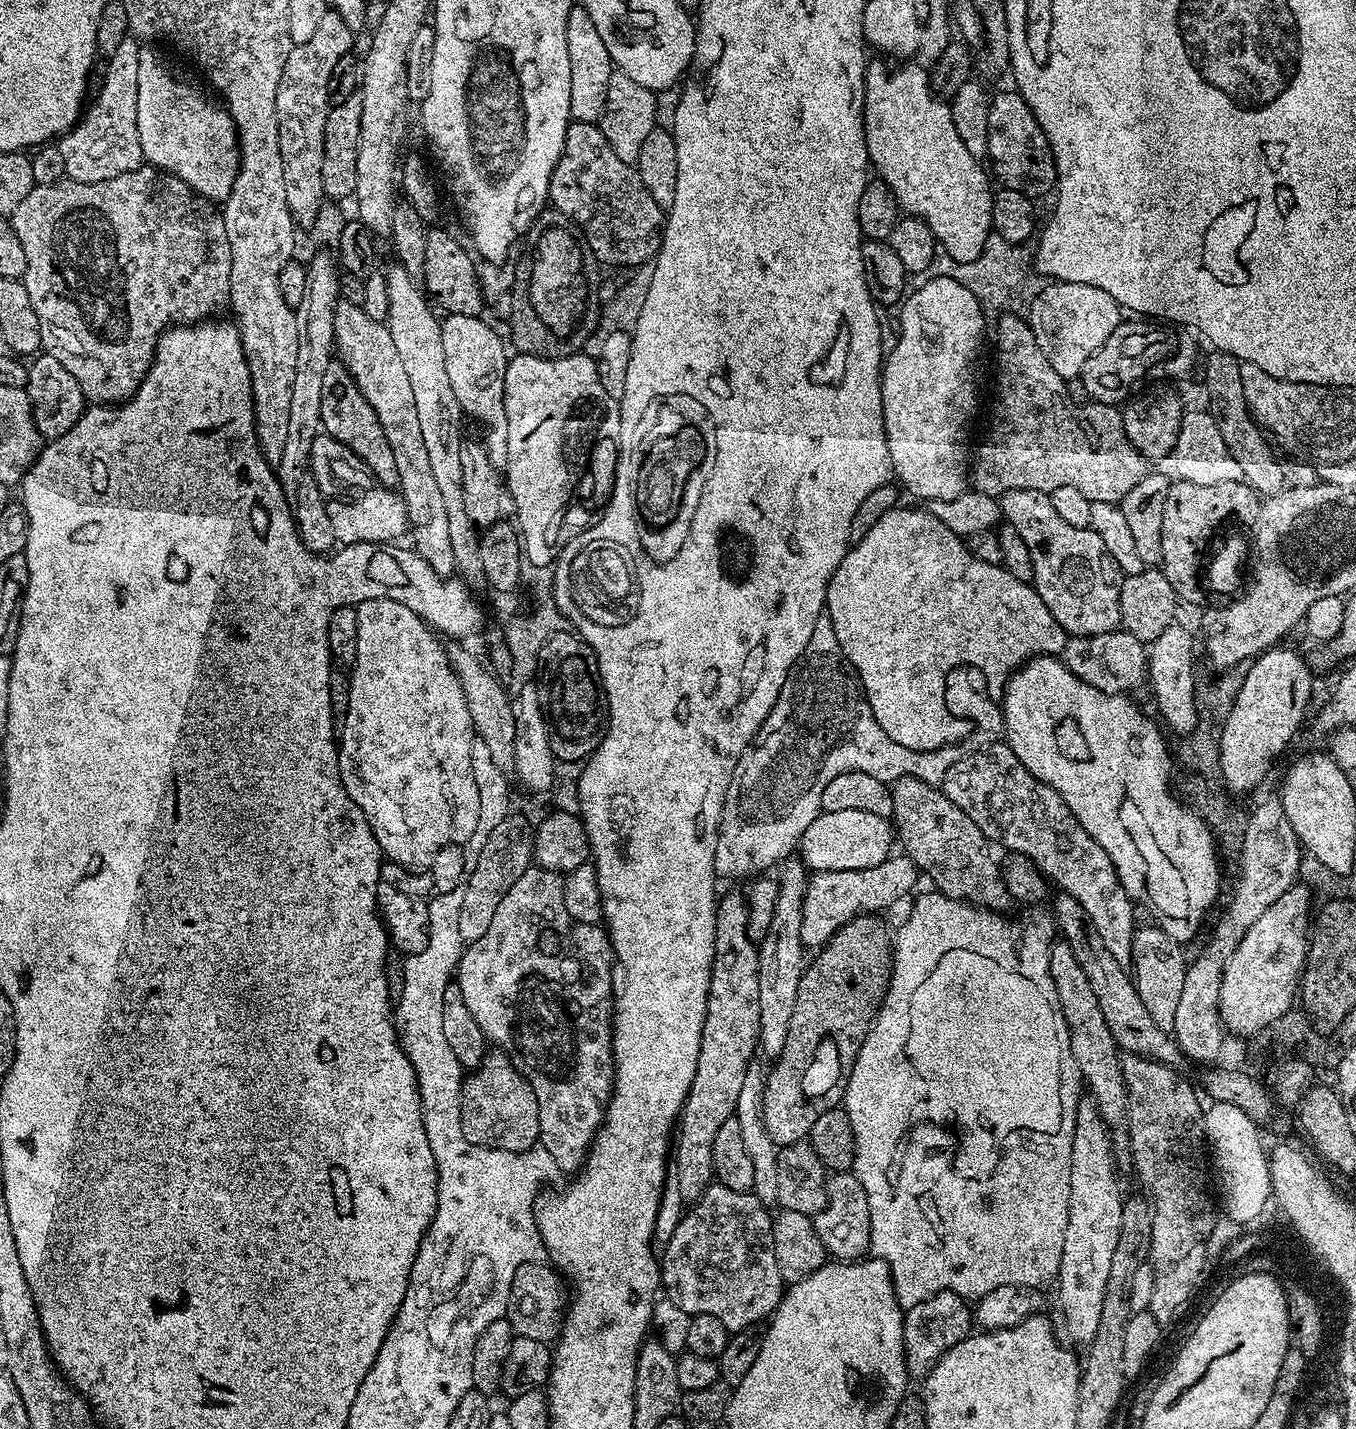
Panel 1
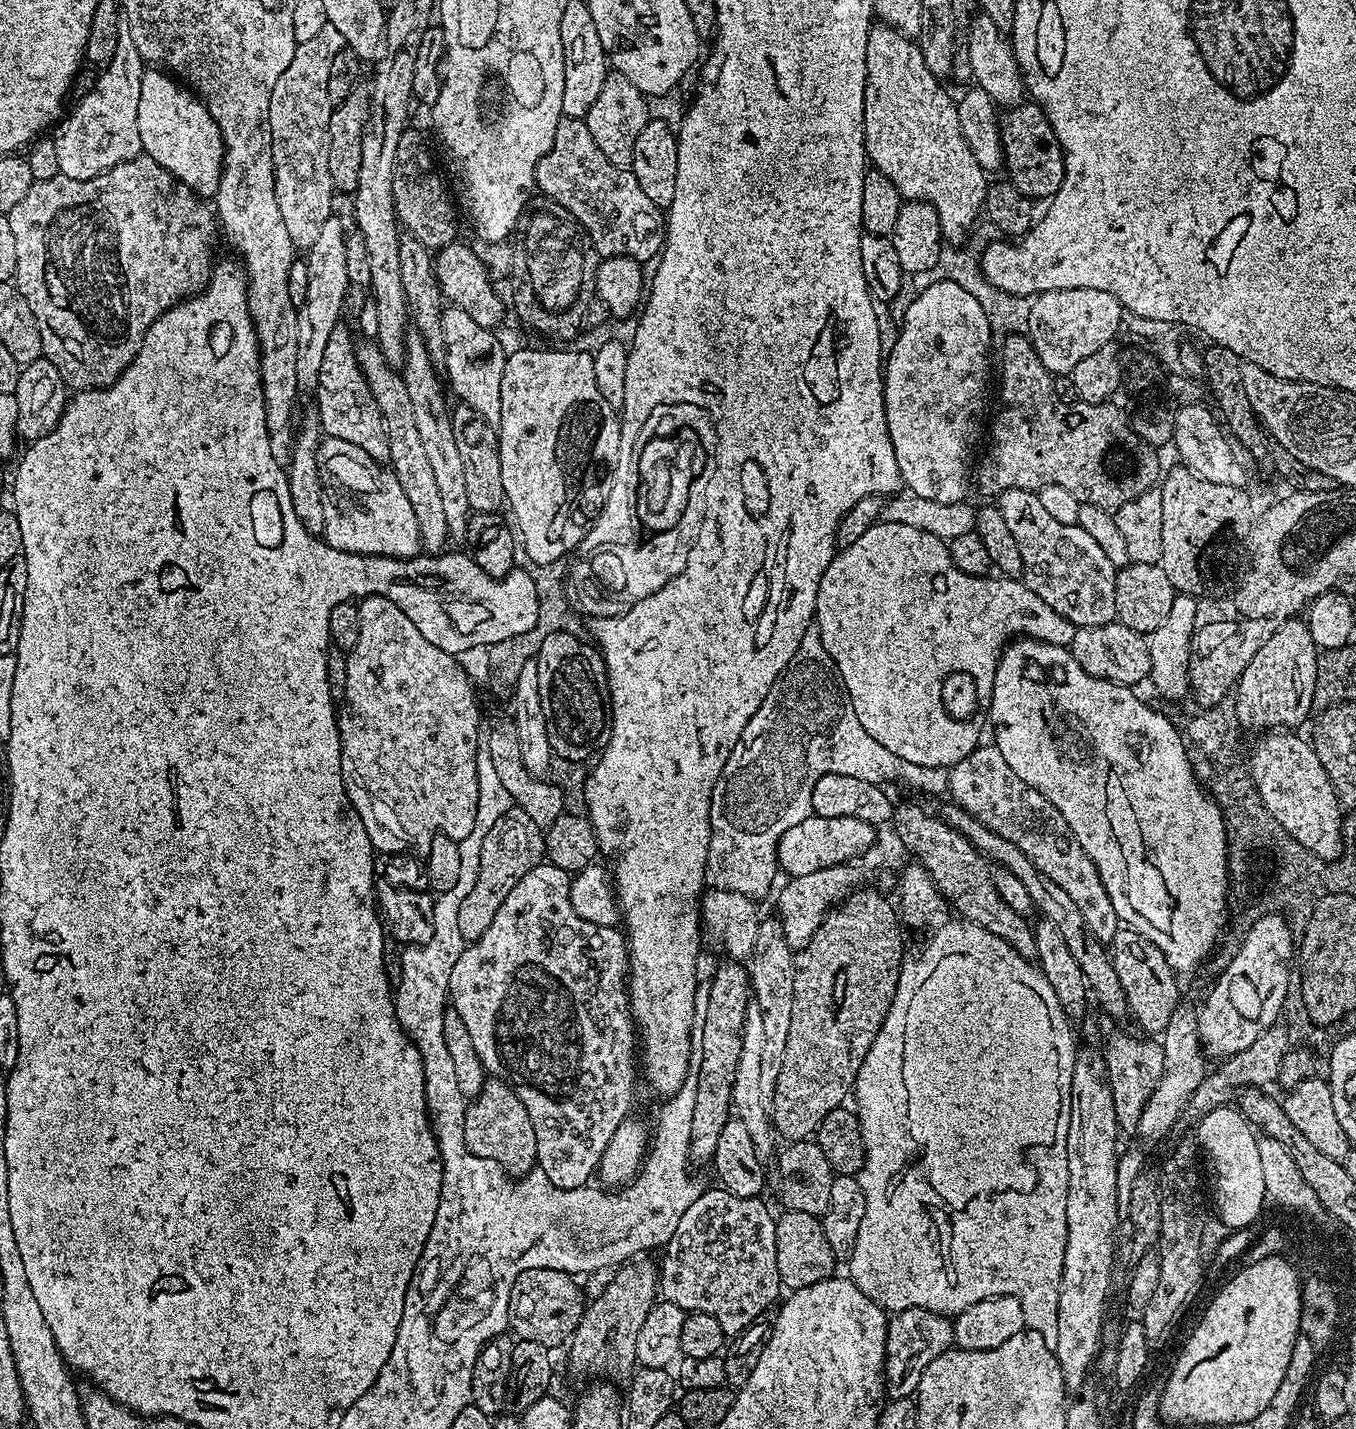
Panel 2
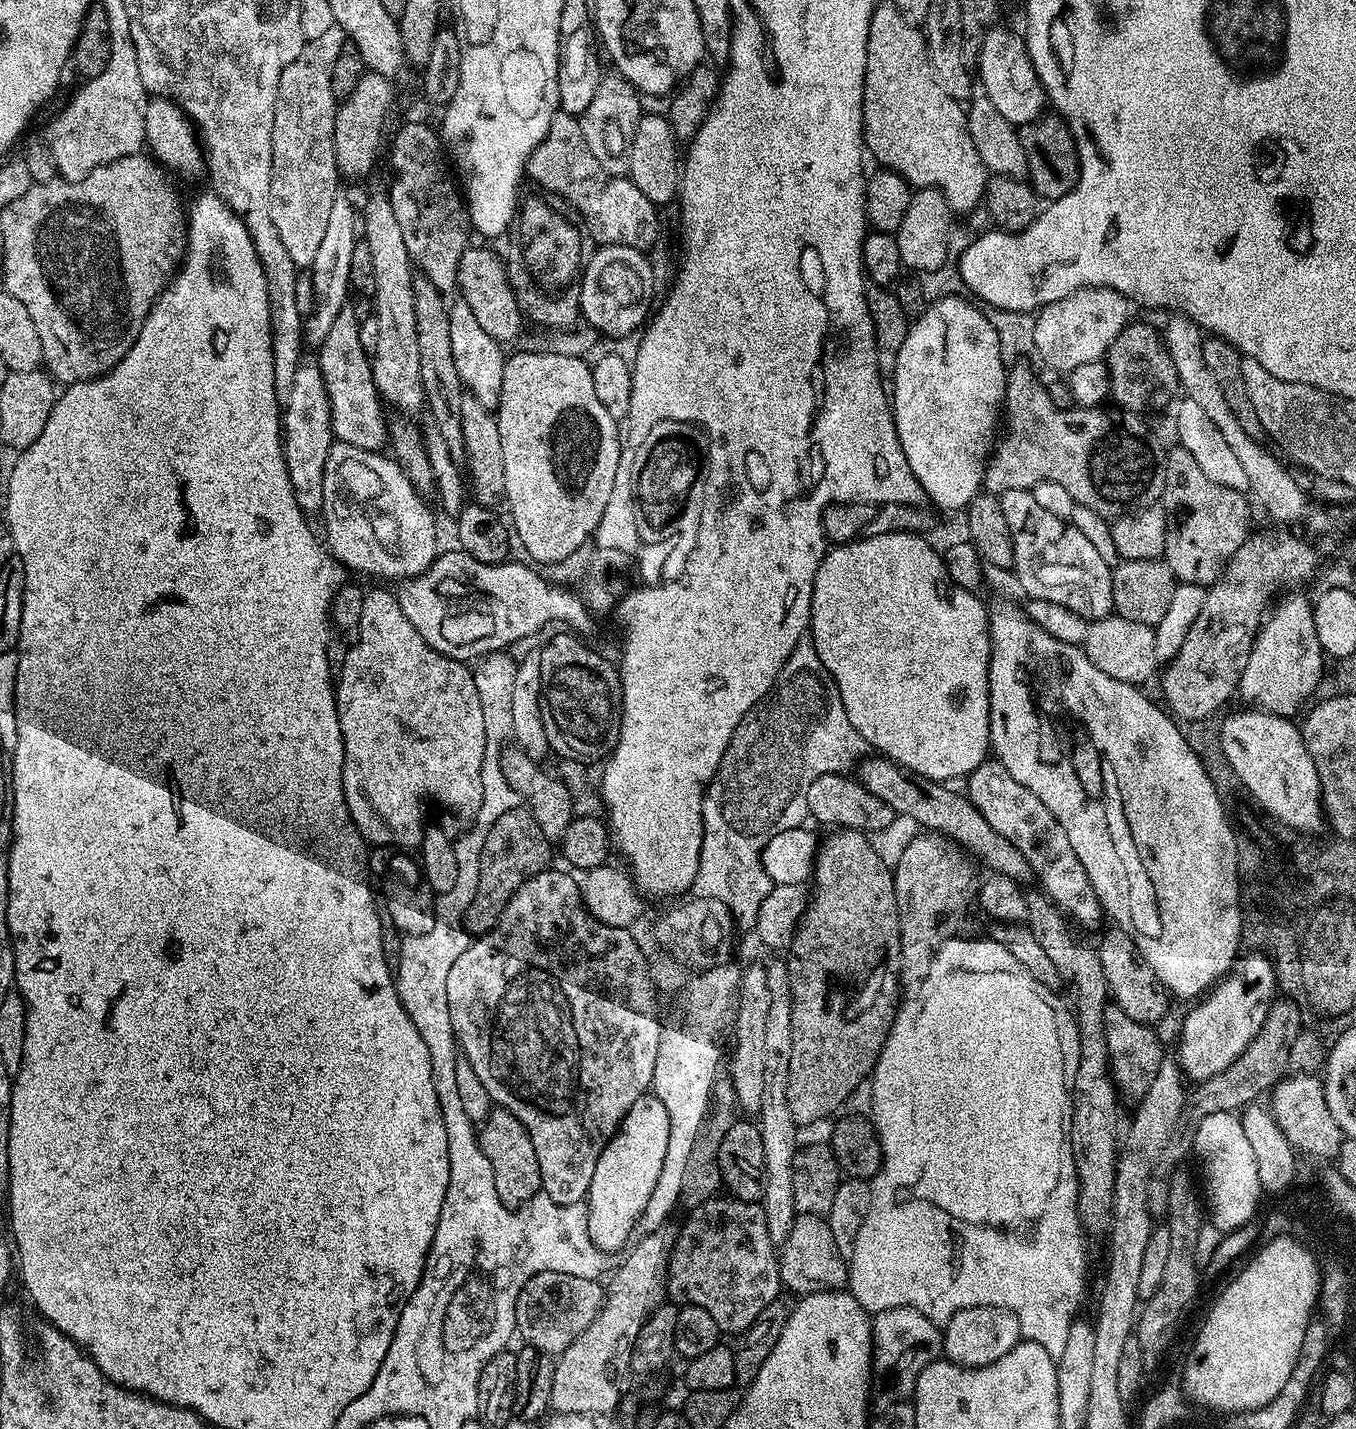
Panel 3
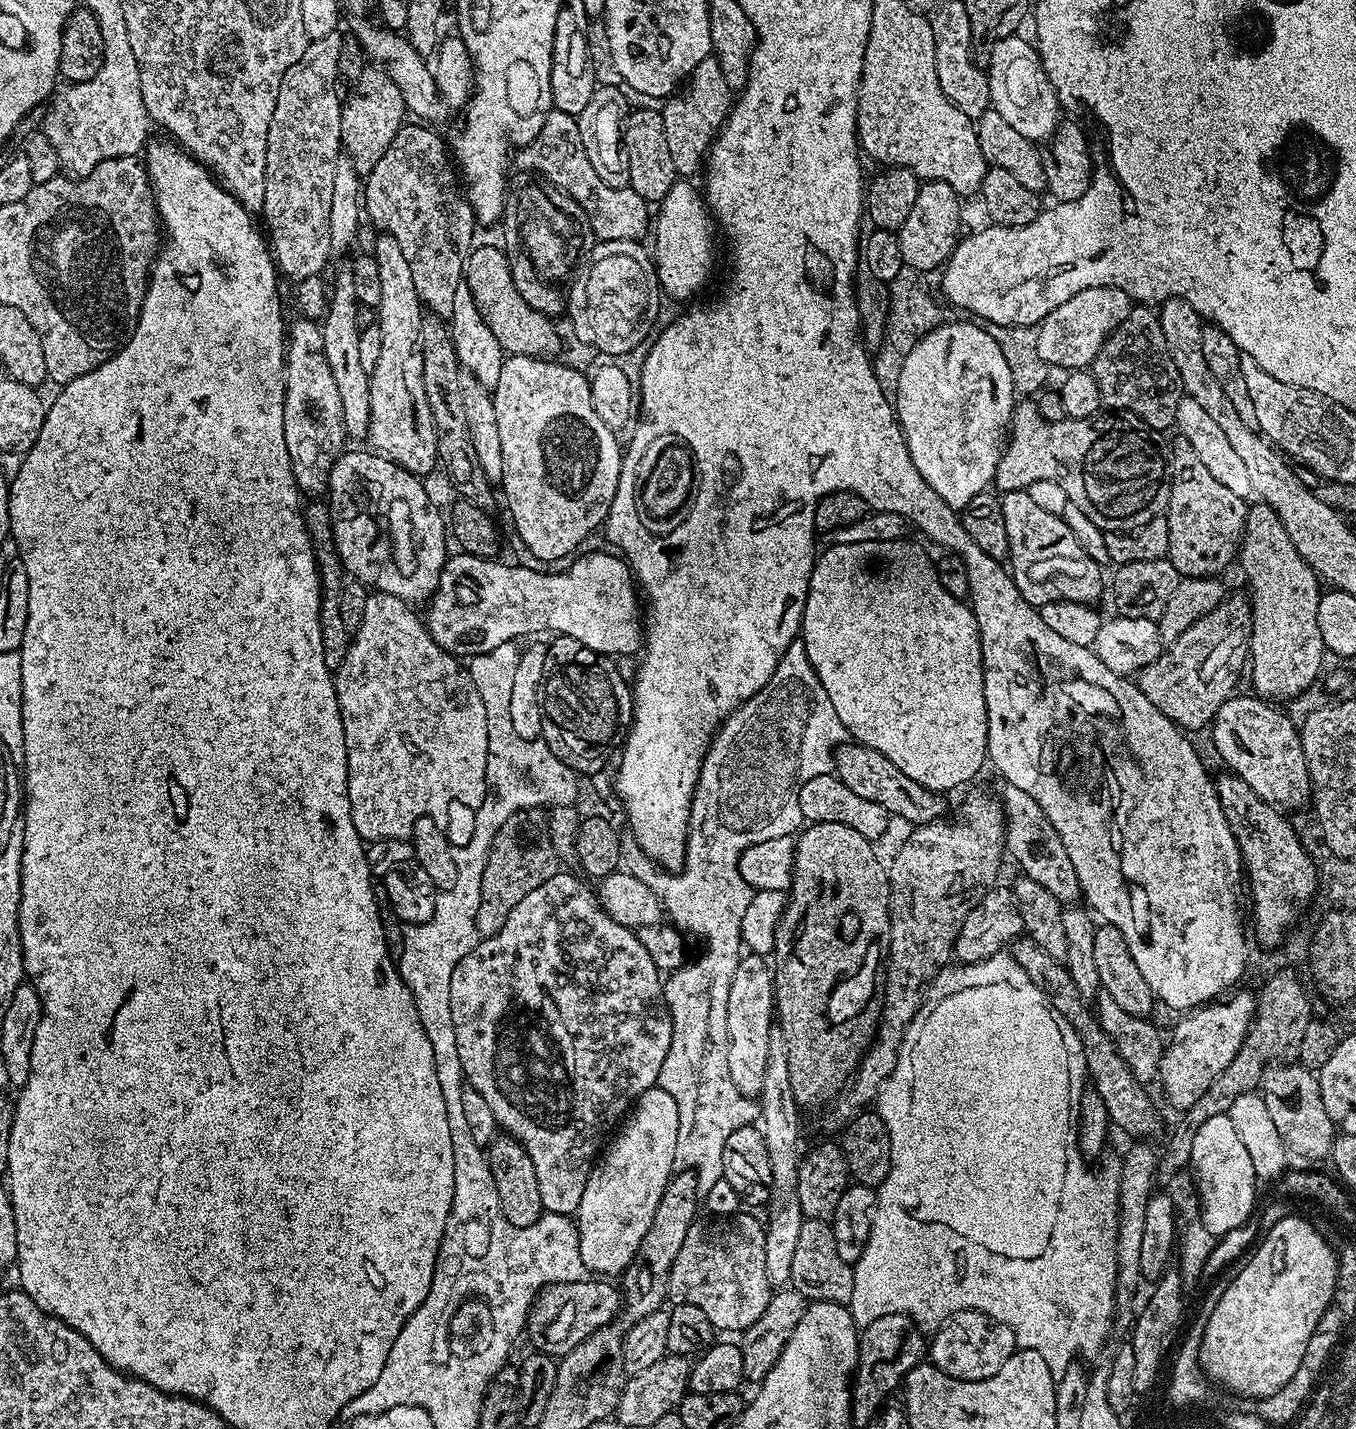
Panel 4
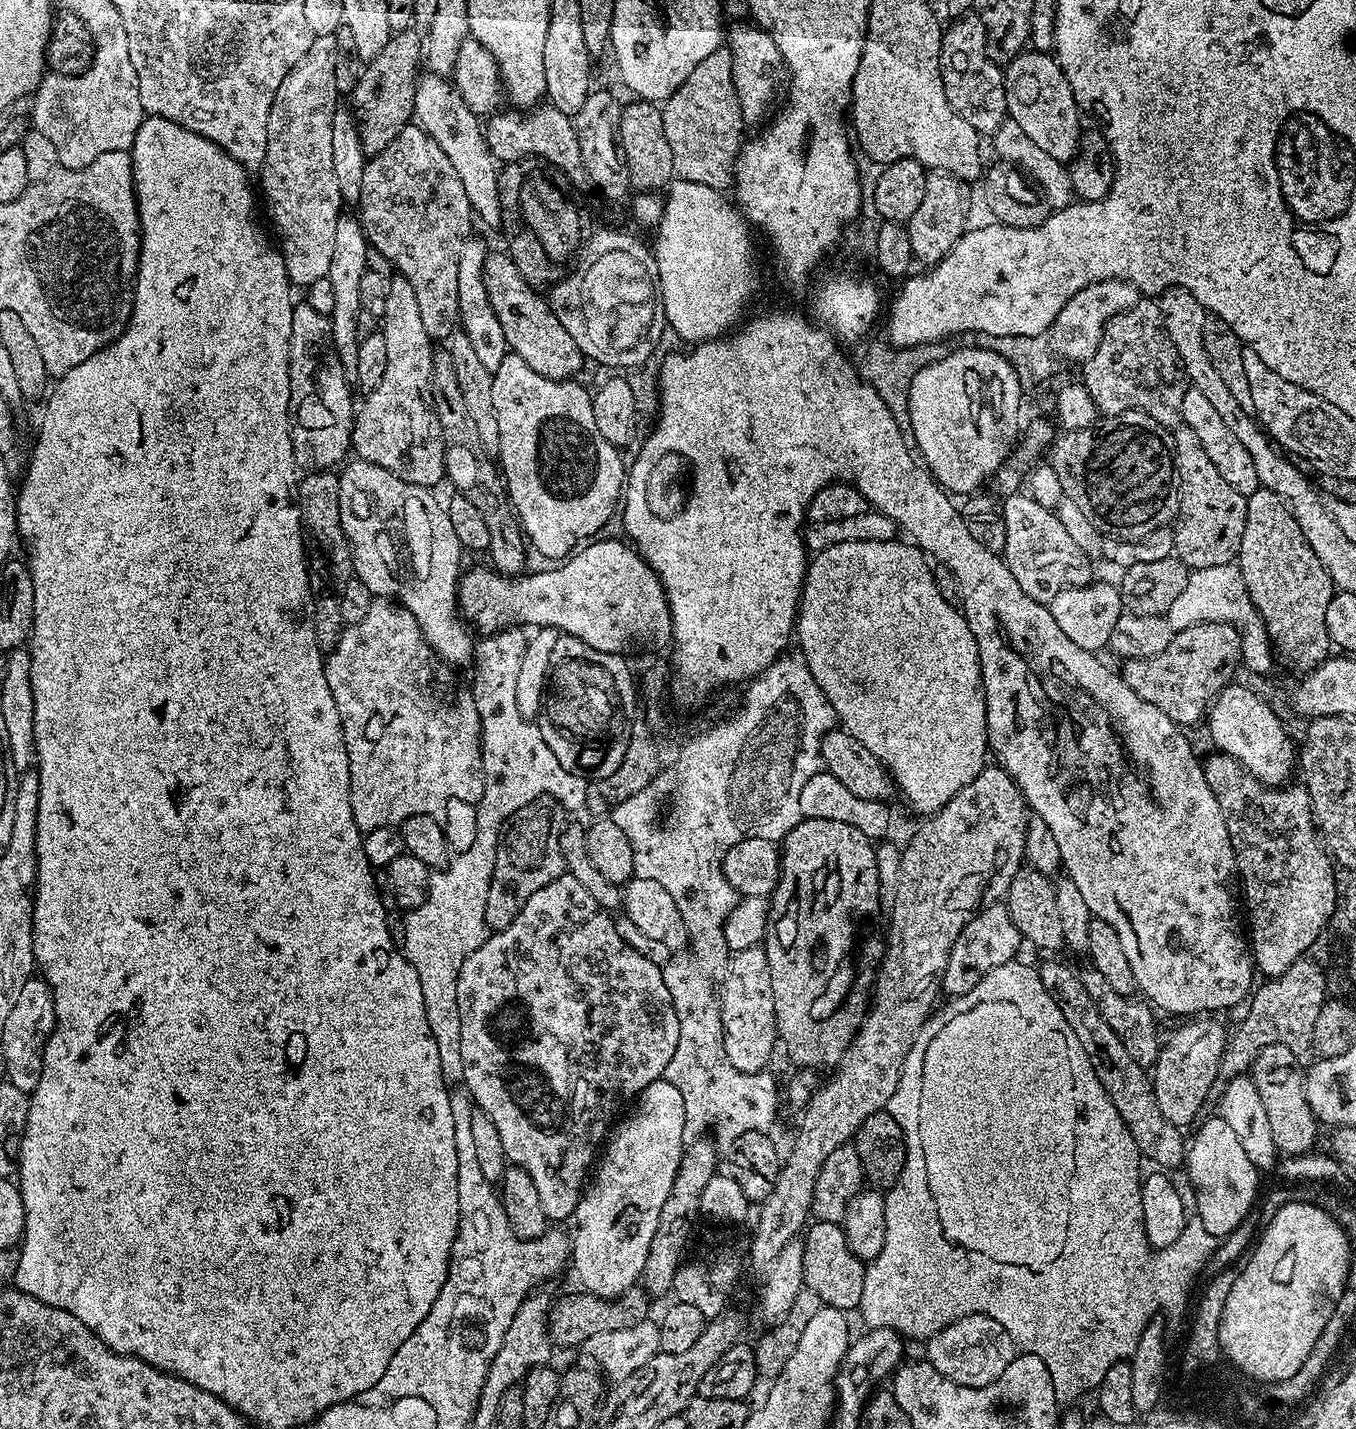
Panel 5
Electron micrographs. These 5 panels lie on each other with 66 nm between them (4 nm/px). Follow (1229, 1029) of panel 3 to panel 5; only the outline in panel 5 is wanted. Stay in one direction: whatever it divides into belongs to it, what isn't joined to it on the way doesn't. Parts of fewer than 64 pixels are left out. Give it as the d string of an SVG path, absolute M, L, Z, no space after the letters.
M1192 1018L1172 1037L1163 1041L1160 1056L1150 1072L1150 1084L1154 1089L1162 1115L1181 1130L1204 1108L1212 1083L1220 1074L1220 1059L1226 1043L1226 1028L1215 1024L1212 1018Z

